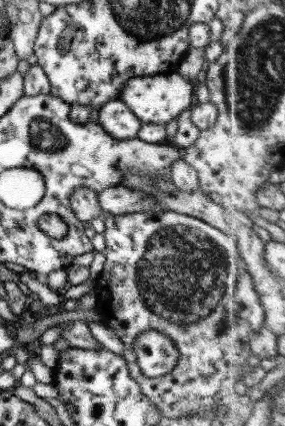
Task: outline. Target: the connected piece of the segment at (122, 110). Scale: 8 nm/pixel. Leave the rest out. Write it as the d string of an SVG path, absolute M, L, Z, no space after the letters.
M121 99L104 103L99 109L98 122L117 141L137 139L137 133L143 124Z

